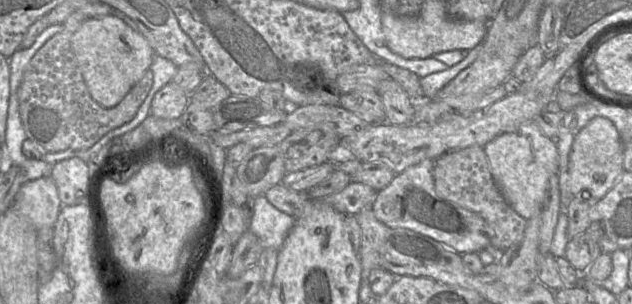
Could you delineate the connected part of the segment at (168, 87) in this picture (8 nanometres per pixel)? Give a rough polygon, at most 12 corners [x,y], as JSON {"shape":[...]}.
{"shape":[[170,81],[154,95],[150,113],[179,118],[190,94]]}

